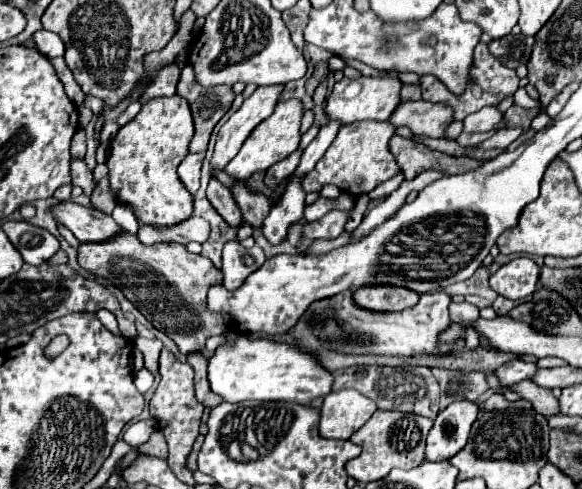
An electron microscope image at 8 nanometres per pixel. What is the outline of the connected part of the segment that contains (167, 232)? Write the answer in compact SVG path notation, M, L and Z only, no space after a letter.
M197 216L187 218L185 222L179 222L179 226L141 226L137 236L143 244L155 244L155 242L205 242L209 236L209 222Z

